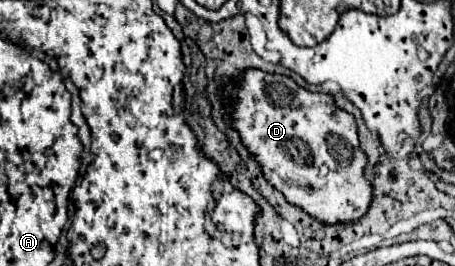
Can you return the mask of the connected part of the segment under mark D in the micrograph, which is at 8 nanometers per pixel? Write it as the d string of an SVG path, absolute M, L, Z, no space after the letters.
M247 69L243 81L227 83L225 91L235 99L233 107L233 127L239 131L241 141L249 147L249 151L259 161L265 179L279 189L285 199L315 217L323 225L339 225L359 221L371 201L373 201L373 185L365 177L367 155L359 147L357 123L351 113L339 109L335 105L333 95L327 93L311 93L299 87L291 77L271 75L259 69Z

